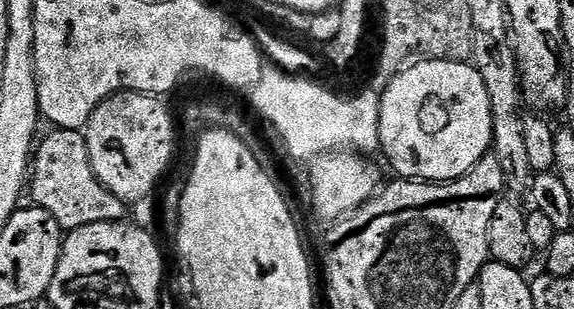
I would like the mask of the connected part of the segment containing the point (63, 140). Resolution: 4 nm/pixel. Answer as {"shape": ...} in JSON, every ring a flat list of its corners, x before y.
{"shape":[[57,127,51,128,49,131,51,133,46,138,43,136,37,142,36,150,32,155,32,176,28,181,28,193,29,196,30,193,34,196,32,198,33,204,38,205,44,211,48,211,48,215,52,215,52,219,56,219,56,223,64,231,79,229,81,225,91,225,97,221,127,220,127,202,121,201,116,195,112,195,112,191,108,191,104,187,104,183,100,183,96,171,92,171,85,132]]}

